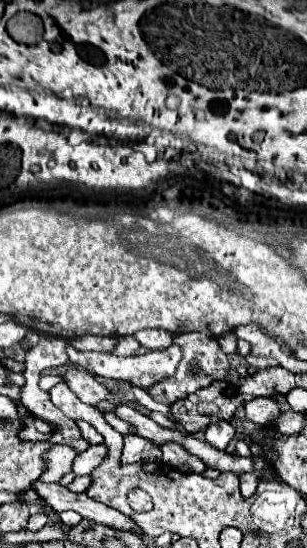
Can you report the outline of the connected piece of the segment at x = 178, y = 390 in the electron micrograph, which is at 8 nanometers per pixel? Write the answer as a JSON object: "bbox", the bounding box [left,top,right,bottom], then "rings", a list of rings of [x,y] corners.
{"bbox":[147,332,229,404],"rings":[[[185,332],[185,334],[175,334],[175,344],[183,348],[183,358],[177,366],[177,374],[173,374],[167,380],[161,380],[161,386],[151,386],[147,392],[153,400],[163,402],[163,404],[173,404],[175,400],[187,398],[189,394],[197,392],[199,388],[207,388],[213,380],[225,378],[229,374],[229,362],[227,354],[219,348],[217,340],[211,338],[209,334],[203,332]]]}

